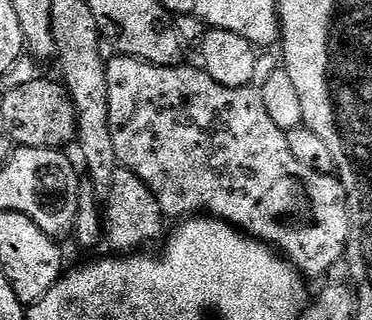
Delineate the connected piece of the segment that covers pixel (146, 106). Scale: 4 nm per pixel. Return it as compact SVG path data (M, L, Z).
M114 56L114 59L111 57L107 61L108 124L112 128L112 144L116 147L119 163L125 169L136 172L136 176L140 176L140 180L144 180L144 184L152 188L152 196L156 196L163 215L167 219L185 220L191 216L221 218L223 222L229 222L231 226L250 235L251 238L257 238L259 242L264 242L267 246L273 246L286 261L298 267L307 279L318 278L321 274L328 273L337 262L343 261L346 241L350 235L350 217L346 211L346 189L342 187L342 183L334 174L312 172L312 168L304 168L304 164L296 164L296 156L292 156L292 151L288 149L286 131L273 122L272 116L268 116L268 108L264 108L264 100L257 89L251 85L228 88L224 84L216 84L216 80L212 80L212 76L208 76L205 70L197 65L194 66L189 66L189 64L157 66L139 58L125 56Z

